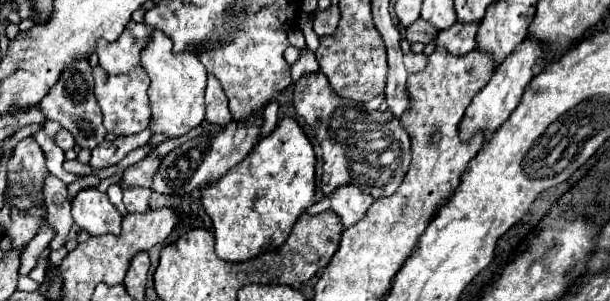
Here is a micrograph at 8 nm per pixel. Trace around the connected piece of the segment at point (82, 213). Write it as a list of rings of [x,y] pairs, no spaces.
[[[94,187],[78,191],[72,201],[72,217],[74,223],[80,229],[88,231],[92,237],[100,237],[106,233],[122,233],[120,211],[110,203],[106,193],[100,193]]]

